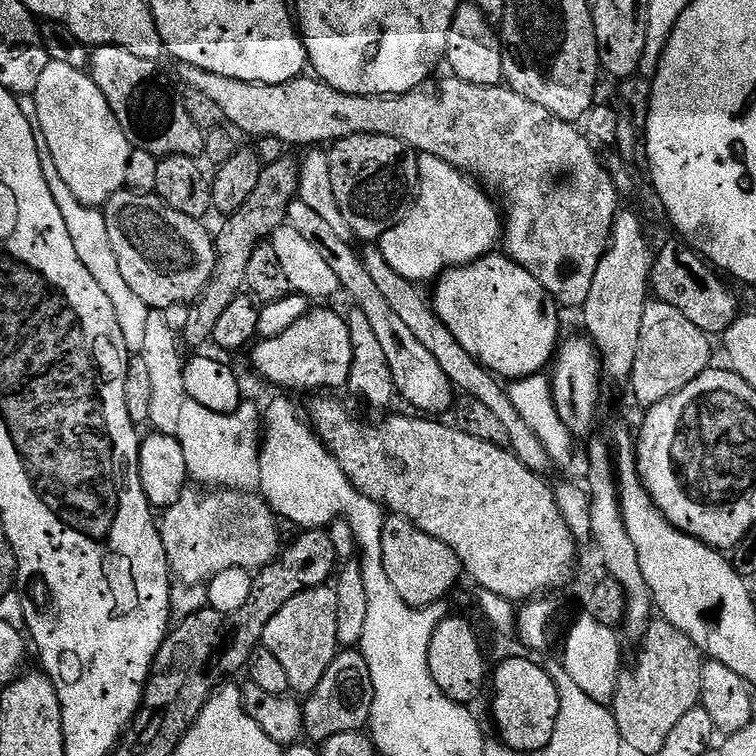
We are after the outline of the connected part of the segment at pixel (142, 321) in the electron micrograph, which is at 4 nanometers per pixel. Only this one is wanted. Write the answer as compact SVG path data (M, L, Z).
M36 145L46 183L50 186L50 194L54 194L54 202L58 202L58 210L62 210L66 230L70 230L70 238L74 241L74 250L78 250L78 258L82 266L86 266L86 270L94 274L94 280L98 282L98 286L102 287L106 296L110 298L110 302L114 303L118 324L122 329L128 352L131 355L139 355L144 348L146 322L150 309L142 298L127 285L122 277L122 270L118 270L118 258L114 258L114 246L110 246L110 234L106 234L106 218L103 211L87 208L82 202L78 202L78 198L74 198L74 193L67 188L66 182L62 182L62 177L59 176L58 169L54 166L54 158L50 158L50 146Z

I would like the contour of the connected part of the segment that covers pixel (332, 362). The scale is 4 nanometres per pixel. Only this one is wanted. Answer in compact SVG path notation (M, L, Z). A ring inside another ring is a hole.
M324 306L313 307L305 316L298 318L290 330L282 330L282 334L269 340L260 340L251 349L253 366L270 383L308 393L313 390L332 390L328 388L343 389L347 385L352 361L347 319L328 308L320 307Z

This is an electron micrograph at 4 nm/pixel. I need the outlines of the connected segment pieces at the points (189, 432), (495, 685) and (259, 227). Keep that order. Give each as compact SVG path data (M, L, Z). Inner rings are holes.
M185 400L179 417L176 440L186 454L186 470L193 481L201 480L204 486L217 489L233 488L244 492L259 489L260 486L260 445L262 443L262 412L258 407L244 402L234 413L215 413L198 402Z
M509 655L509 660L504 660L496 668L496 673L490 676L490 692L492 688L492 716L496 719L496 728L499 739L503 740L514 750L521 754L534 754L542 750L554 738L554 730L560 713L560 697L562 689L552 681L552 676L540 664L527 660L524 656Z
M285 158L264 165L262 174L258 178L258 187L246 202L242 203L239 210L225 217L225 222L219 232L215 233L214 243L216 246L216 271L209 278L208 284L200 291L200 296L190 304L190 315L182 333L183 343L189 344L192 350L200 350L205 343L211 341L214 334L214 325L222 310L234 302L234 298L241 295L245 287L244 278L247 267L250 263L251 252L260 243L267 241L278 229L285 227L288 219L288 207L292 201L297 199L299 190L300 165L294 159Z

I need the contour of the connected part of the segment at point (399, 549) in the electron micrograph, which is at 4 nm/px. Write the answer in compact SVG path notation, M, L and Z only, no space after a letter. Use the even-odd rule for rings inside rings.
M389 515L382 526L382 563L390 584L398 590L399 597L414 608L430 606L448 596L447 592L462 580L462 569L458 554L446 546L446 542L438 542L438 538L430 538L414 522L404 516Z

